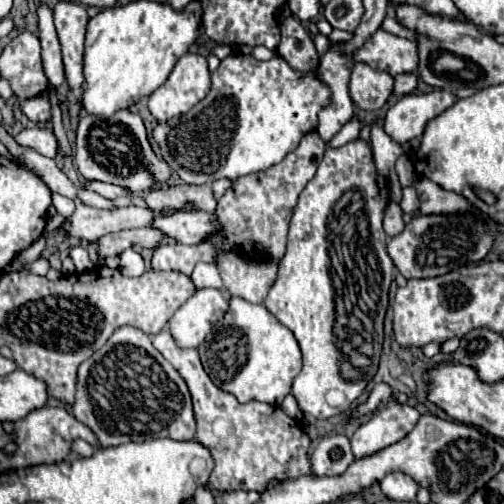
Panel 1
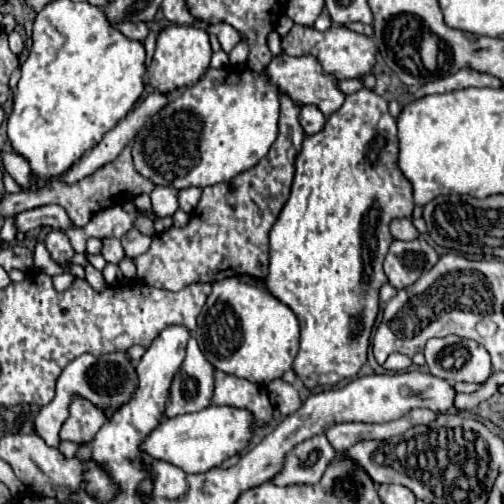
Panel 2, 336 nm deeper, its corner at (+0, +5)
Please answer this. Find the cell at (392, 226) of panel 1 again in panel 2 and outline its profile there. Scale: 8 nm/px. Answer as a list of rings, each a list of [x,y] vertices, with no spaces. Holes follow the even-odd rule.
[[[396,218],[390,222],[390,232],[398,240],[414,240],[418,238],[418,230],[414,228],[410,218]]]

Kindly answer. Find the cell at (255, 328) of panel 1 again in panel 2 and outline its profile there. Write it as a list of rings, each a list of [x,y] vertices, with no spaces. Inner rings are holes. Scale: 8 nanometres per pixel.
[[[224,278],[212,284],[210,300],[206,300],[192,336],[216,370],[252,384],[270,384],[282,378],[300,350],[300,326],[294,312],[264,288],[242,284],[238,278]]]

